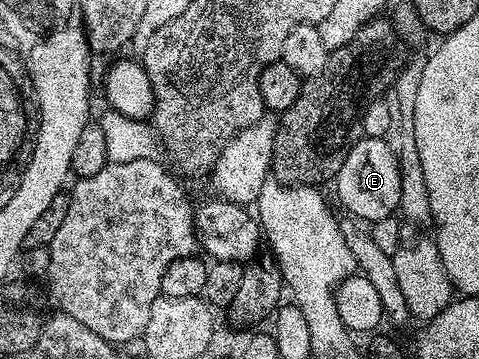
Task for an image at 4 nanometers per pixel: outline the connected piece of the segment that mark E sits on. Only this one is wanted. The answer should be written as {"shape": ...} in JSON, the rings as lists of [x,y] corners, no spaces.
{"shape":[[[368,136],[358,140],[349,150],[341,170],[335,175],[333,187],[339,195],[339,200],[352,212],[359,222],[374,222],[394,217],[399,212],[401,198],[401,174],[399,173],[399,158],[394,147],[387,145],[386,139],[378,136]]]}

